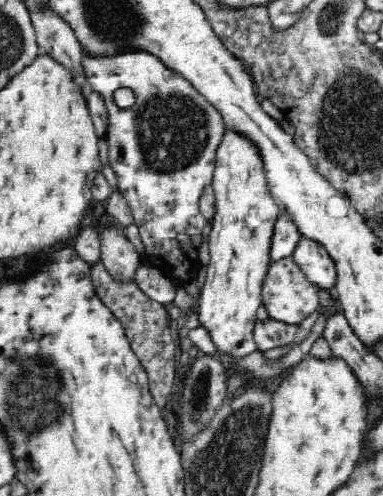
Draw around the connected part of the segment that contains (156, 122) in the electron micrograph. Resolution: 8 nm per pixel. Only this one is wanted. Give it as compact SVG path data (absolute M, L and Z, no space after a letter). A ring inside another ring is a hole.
M85 49L82 50L81 63L86 83L101 94L108 111L105 140L109 165L117 177L117 190L125 196L141 235L143 255L140 255L140 263L161 270L174 281L193 281L200 268L199 251L203 243L203 227L207 224L200 212L199 196L205 184L212 183L216 149L225 133L223 116L189 80L149 50L121 50L109 56L91 54ZM121 87L133 89L135 103L131 107L119 107L115 103L115 91Z

